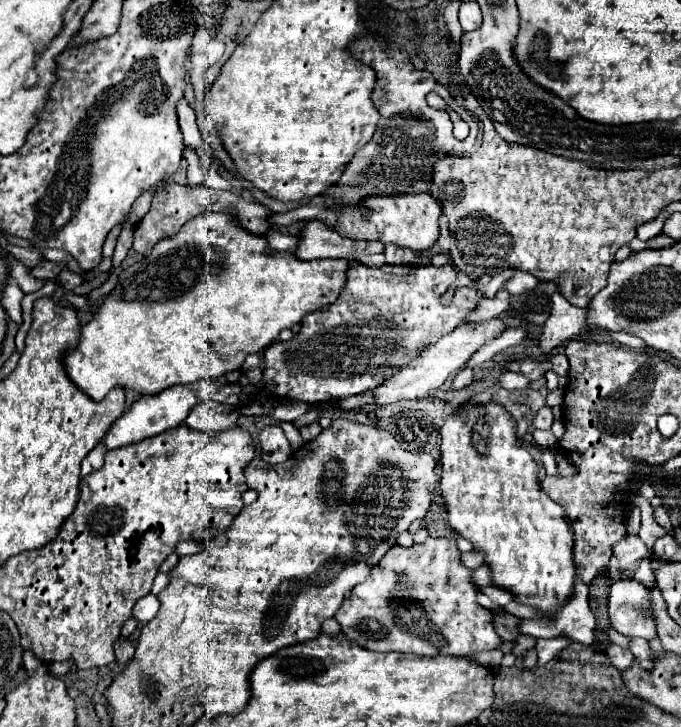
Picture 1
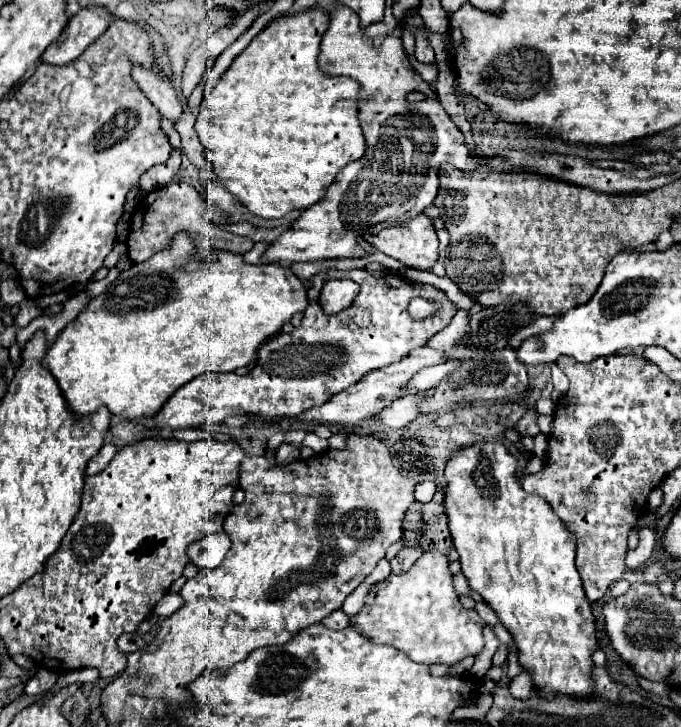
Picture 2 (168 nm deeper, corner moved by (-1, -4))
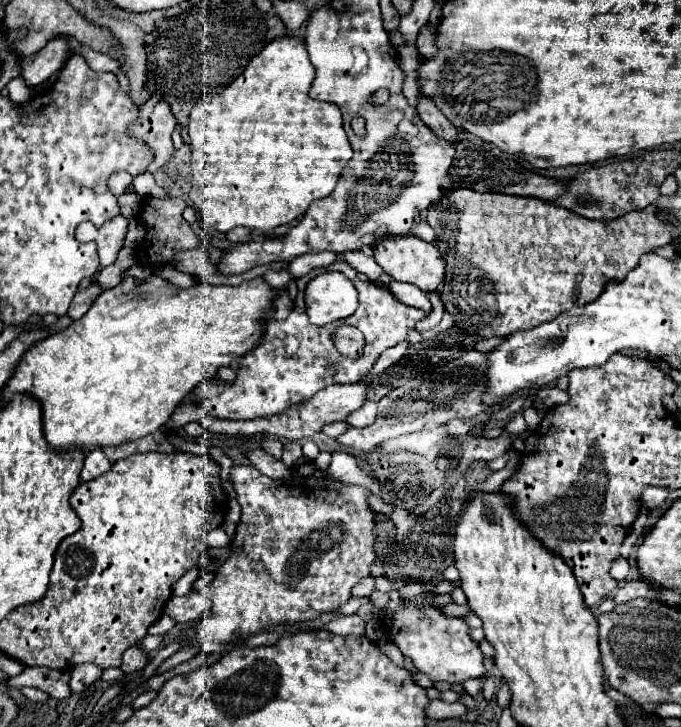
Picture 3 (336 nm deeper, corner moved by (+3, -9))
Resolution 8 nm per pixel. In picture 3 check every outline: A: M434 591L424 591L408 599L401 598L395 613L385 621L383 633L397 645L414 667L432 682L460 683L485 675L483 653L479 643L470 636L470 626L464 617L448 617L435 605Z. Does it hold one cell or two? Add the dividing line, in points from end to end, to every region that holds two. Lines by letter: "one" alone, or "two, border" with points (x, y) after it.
A: one

